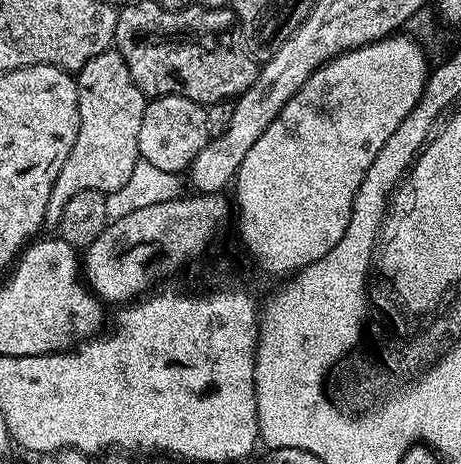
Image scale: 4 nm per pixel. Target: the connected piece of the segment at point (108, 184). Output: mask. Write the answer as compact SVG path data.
M114 50L89 58L89 62L78 69L77 83L79 129L73 150L69 150L69 158L65 158L61 174L57 174L57 182L53 182L53 194L49 194L49 206L43 219L47 226L58 225L61 210L65 210L73 194L81 194L81 190L97 190L104 194L119 190L129 180L140 159L137 134L141 134L141 118L145 114L148 97L133 82L133 74L129 74L125 58Z

